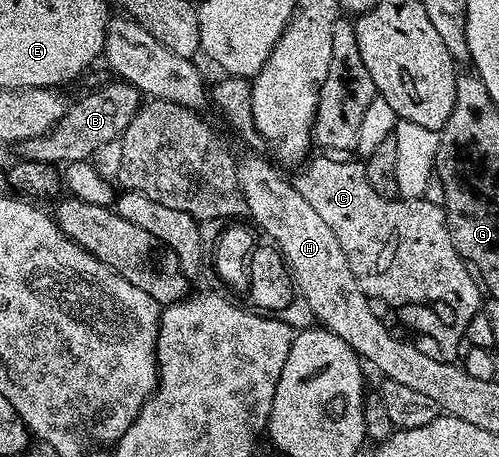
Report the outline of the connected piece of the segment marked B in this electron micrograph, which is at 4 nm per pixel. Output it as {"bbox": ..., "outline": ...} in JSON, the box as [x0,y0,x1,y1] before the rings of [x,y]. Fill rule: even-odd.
{"bbox":[20,80,143,162],"outline":[[[113,80],[110,86],[101,86],[90,94],[74,101],[63,117],[49,129],[48,134],[35,136],[20,143],[20,157],[26,162],[84,162],[92,159],[102,144],[111,144],[111,140],[121,137],[121,133],[131,124],[135,112],[141,107],[143,95],[130,82]]]}

